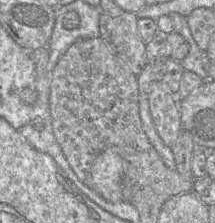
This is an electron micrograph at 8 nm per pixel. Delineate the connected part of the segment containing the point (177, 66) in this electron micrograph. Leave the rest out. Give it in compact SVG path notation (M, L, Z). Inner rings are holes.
M170 57L149 61L139 75L139 95L148 95L152 84L167 84L171 92L177 93L185 69L180 62Z

